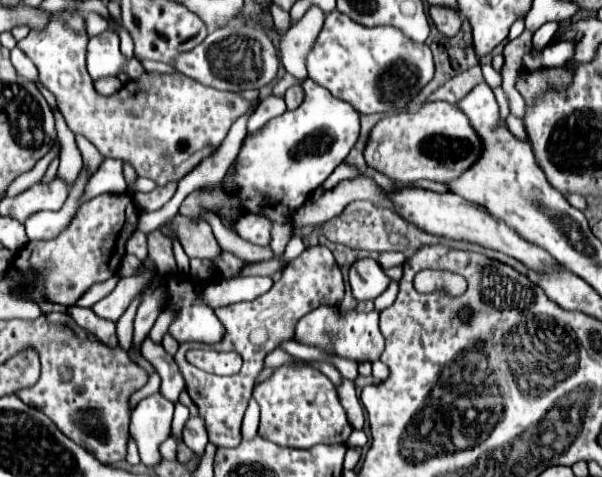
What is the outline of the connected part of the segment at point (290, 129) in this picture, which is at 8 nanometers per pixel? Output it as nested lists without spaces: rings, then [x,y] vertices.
[[[306,80],[304,82],[304,102],[296,110],[292,112],[286,110],[282,116],[276,116],[274,120],[266,122],[256,134],[250,134],[248,138],[244,138],[240,156],[234,164],[234,172],[230,174],[230,184],[222,182],[222,184],[210,186],[210,188],[222,188],[228,196],[234,196],[238,200],[238,206],[236,206],[238,216],[234,216],[234,220],[224,220],[222,224],[228,230],[236,232],[236,224],[244,214],[266,216],[272,224],[272,230],[270,230],[272,240],[268,242],[268,248],[274,252],[274,256],[282,256],[288,240],[294,236],[294,212],[304,206],[308,196],[320,184],[324,184],[324,180],[336,170],[340,162],[344,162],[348,152],[354,148],[358,134],[360,134],[358,116],[360,114],[348,102],[342,102],[330,96],[330,92],[326,92],[326,88],[322,88],[320,84],[314,84],[314,80]]]

